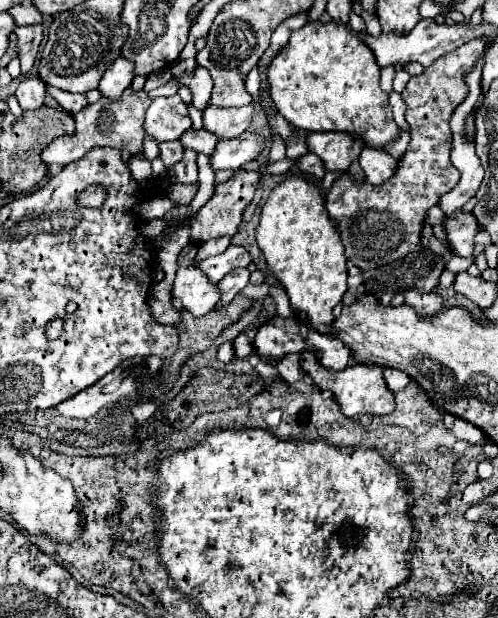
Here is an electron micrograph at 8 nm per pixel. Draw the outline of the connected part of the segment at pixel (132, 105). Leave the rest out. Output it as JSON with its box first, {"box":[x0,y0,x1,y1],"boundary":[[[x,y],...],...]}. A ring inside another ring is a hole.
{"box":[41,88,151,174],"boundary":[[[127,88],[123,92],[123,96],[117,102],[111,102],[107,98],[101,98],[99,102],[85,106],[79,114],[75,114],[75,132],[69,136],[59,136],[55,138],[41,154],[43,162],[49,166],[51,174],[59,168],[63,168],[69,162],[79,160],[87,150],[95,148],[95,146],[109,146],[109,148],[117,148],[117,150],[129,150],[129,154],[139,154],[143,150],[143,120],[145,120],[145,110],[149,108],[151,100],[149,96],[141,90],[141,92],[133,92],[131,88]]]}

